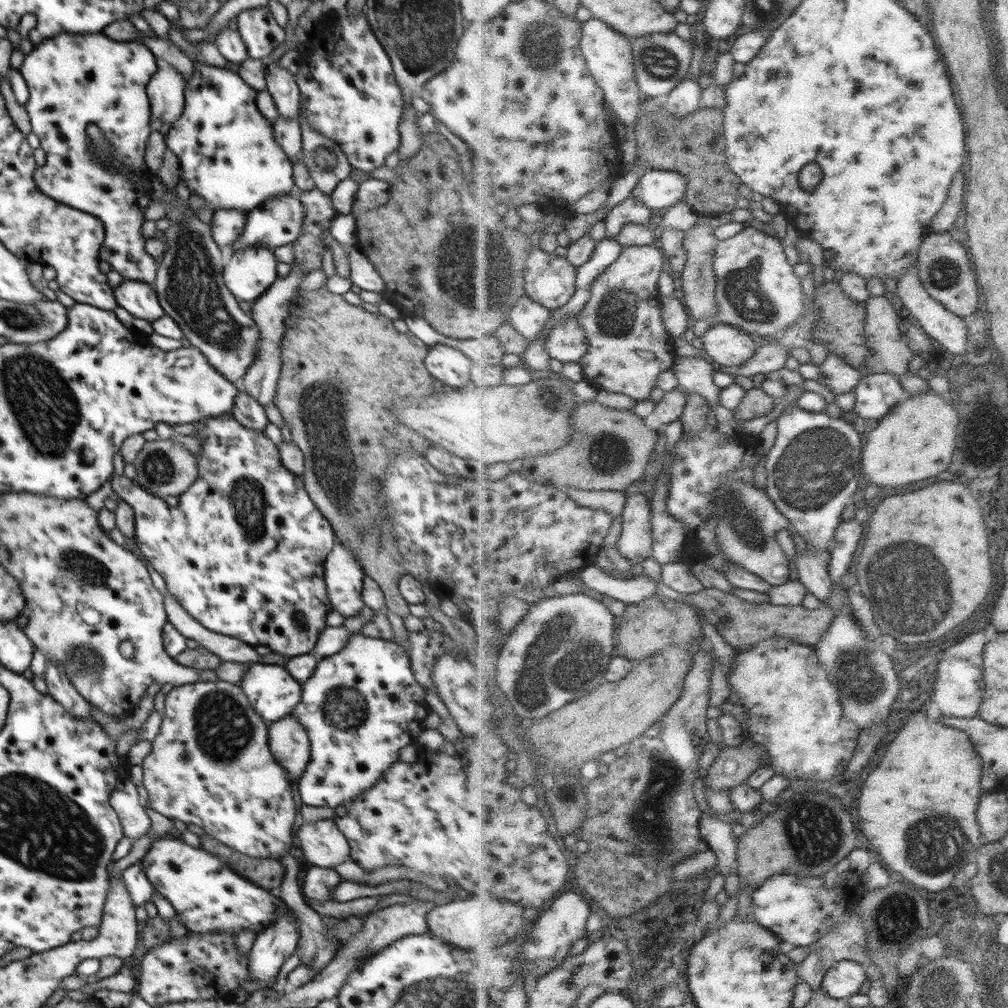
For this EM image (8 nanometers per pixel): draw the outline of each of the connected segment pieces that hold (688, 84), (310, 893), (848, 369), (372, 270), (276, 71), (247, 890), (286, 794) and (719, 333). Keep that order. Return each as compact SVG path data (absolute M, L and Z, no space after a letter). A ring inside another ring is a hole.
M688 76L676 90L669 95L667 109L678 117L688 117L703 106L703 92L700 82Z
M312 865L302 882L303 896L310 904L312 901L334 900L332 890L341 882L343 879L334 869Z
M830 353L820 367L822 374L824 374L824 382L822 383L831 389L835 395L855 392L865 376L861 370L850 366L838 354Z
M358 245L349 247L347 252L351 271L349 278L352 284L364 291L382 294L384 280L370 257L361 251Z
M278 62L268 63L266 67L266 88L272 95L279 116L298 118L300 111L301 92L294 75L280 67Z
M170 836L154 839L148 853L144 855L141 862L144 875L150 885L154 887L155 892L172 903L175 914L182 918L182 922L188 928L189 933L209 934L220 932L220 930L234 935L242 932L242 930L258 933L260 930L264 930L266 926L278 921L278 916L280 916L282 910L288 914L290 921L296 922L296 927L299 926L294 911L282 899L279 899L276 893L267 891L265 888L241 878L218 856L210 854L202 848L194 848L183 840Z
M196 681L189 685L174 687L165 696L164 714L161 715L160 731L152 742L151 752L143 761L144 788L149 794L150 808L158 811L168 819L180 820L186 824L200 826L206 834L217 838L222 844L238 850L254 858L282 858L288 850L292 850L292 826L296 822L296 804L292 796L289 773L276 761L269 748L269 723L267 723L252 707L240 684L226 681Z
M724 323L711 328L704 338L704 344L716 365L733 368L741 367L752 360L760 347L748 331Z

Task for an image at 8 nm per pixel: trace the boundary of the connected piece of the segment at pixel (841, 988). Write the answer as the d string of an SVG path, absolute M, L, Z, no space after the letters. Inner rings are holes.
M843 960L828 971L823 988L833 997L848 999L864 992L868 982L868 971L863 964L855 960Z

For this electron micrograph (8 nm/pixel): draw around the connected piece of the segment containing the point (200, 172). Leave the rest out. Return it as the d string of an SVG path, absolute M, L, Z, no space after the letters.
M194 58L193 64L194 71L185 82L184 111L170 125L164 141L178 157L180 180L188 186L191 194L202 196L214 211L236 209L247 214L279 193L292 192L295 186L292 162L276 143L272 133L274 124L256 106L258 91L226 67L206 65L200 58Z

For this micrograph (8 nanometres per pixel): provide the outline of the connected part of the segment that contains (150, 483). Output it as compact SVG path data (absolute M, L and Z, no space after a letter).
M171 439L145 441L144 448L138 452L133 465L136 469L136 484L163 499L167 496L179 497L199 476L196 455Z

